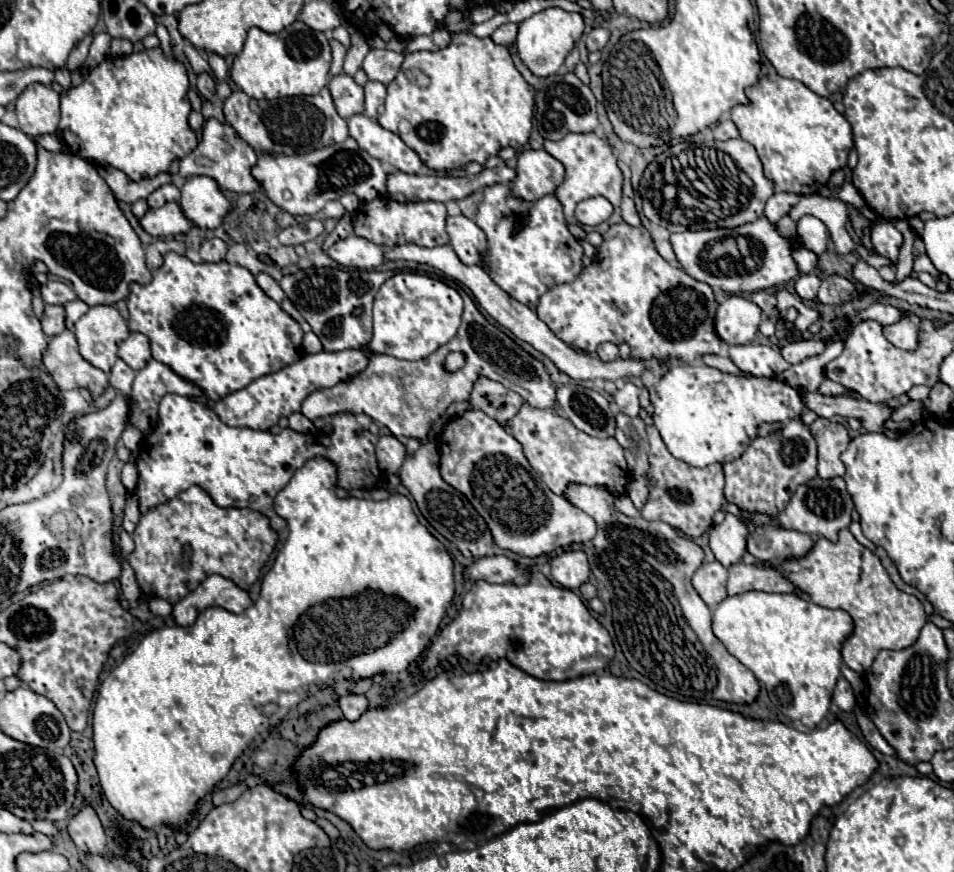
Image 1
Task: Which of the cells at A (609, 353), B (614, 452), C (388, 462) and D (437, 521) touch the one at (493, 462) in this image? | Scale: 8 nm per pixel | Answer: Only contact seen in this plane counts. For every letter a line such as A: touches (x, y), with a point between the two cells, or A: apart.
A: apart
B: touches (531, 465)
C: apart
D: touches (475, 510)

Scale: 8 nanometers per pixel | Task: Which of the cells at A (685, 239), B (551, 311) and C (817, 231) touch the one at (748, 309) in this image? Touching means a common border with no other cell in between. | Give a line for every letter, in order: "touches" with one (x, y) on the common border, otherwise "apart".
A: touches (738, 294)
B: touches (714, 325)
C: apart

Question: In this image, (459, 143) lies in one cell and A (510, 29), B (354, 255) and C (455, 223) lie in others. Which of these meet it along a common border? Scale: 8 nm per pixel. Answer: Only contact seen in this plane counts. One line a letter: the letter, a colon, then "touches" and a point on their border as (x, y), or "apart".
A: touches (497, 43)
B: apart
C: apart

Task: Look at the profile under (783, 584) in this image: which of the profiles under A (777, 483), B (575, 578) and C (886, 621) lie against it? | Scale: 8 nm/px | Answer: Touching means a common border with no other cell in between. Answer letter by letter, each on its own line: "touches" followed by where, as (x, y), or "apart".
A: apart
B: apart
C: touches (789, 579)

